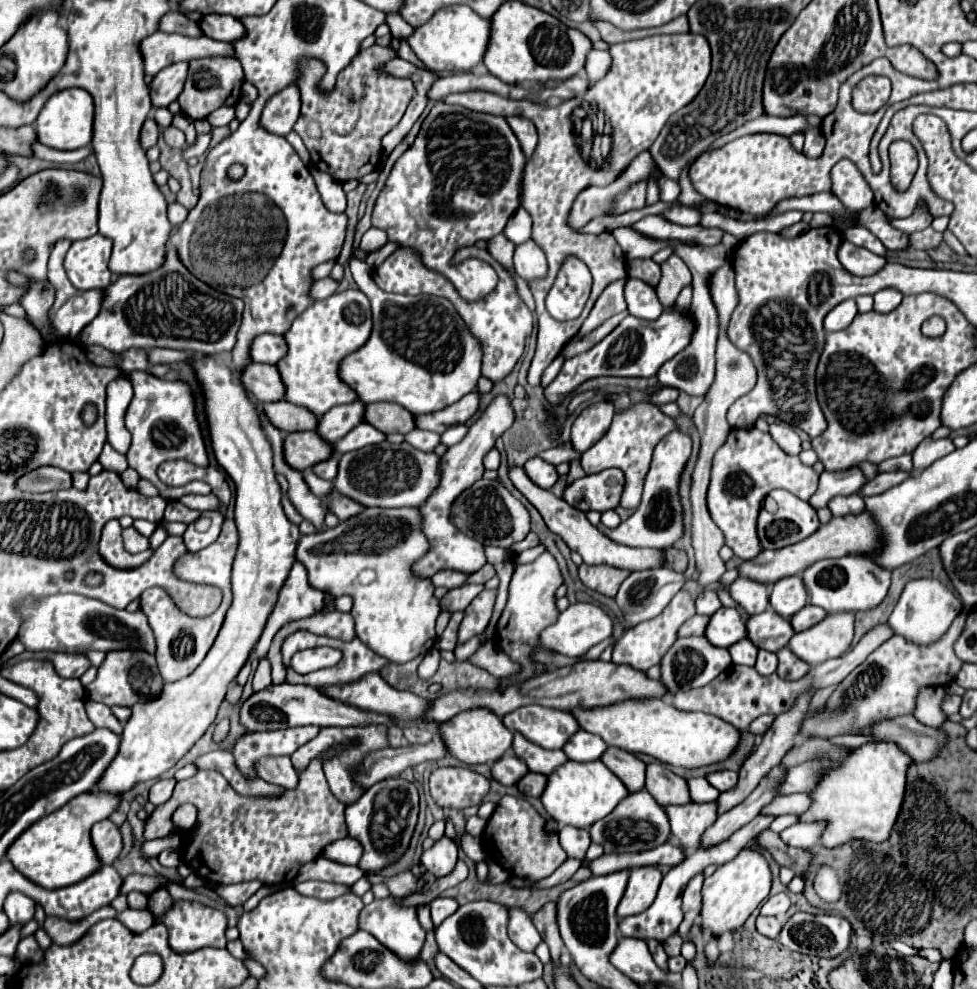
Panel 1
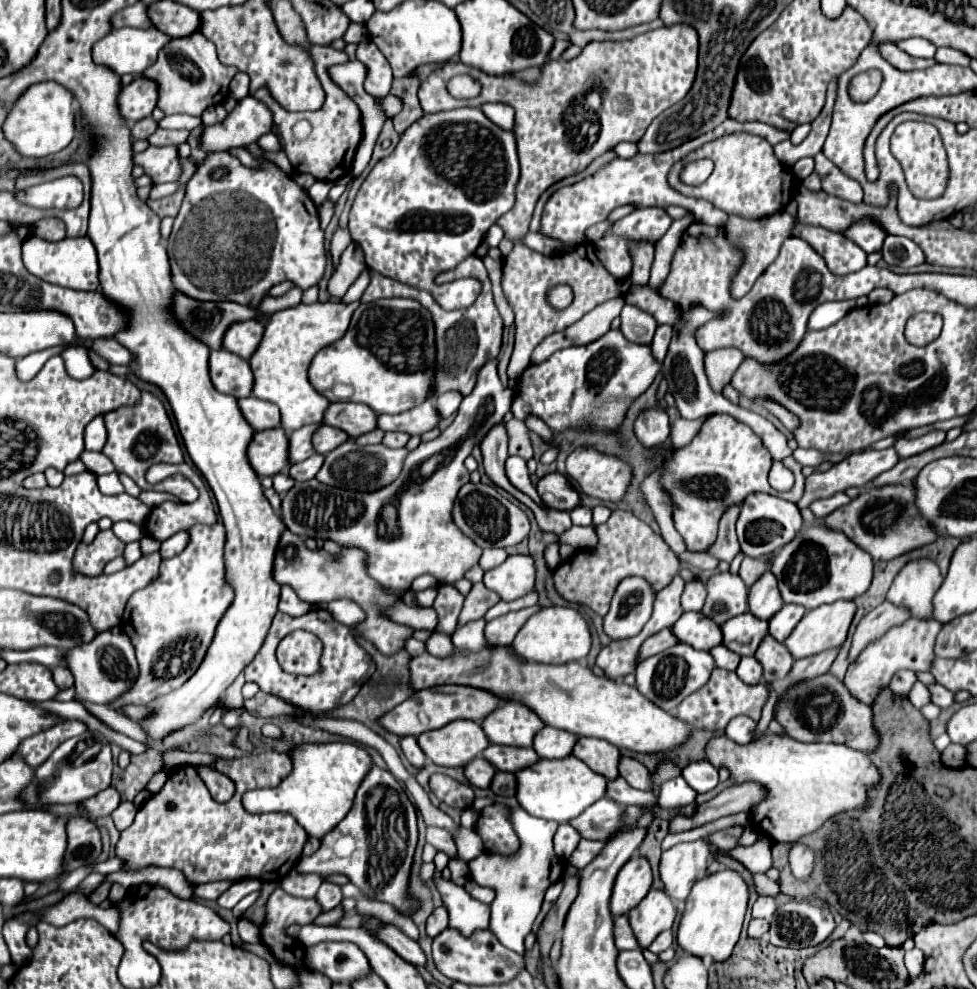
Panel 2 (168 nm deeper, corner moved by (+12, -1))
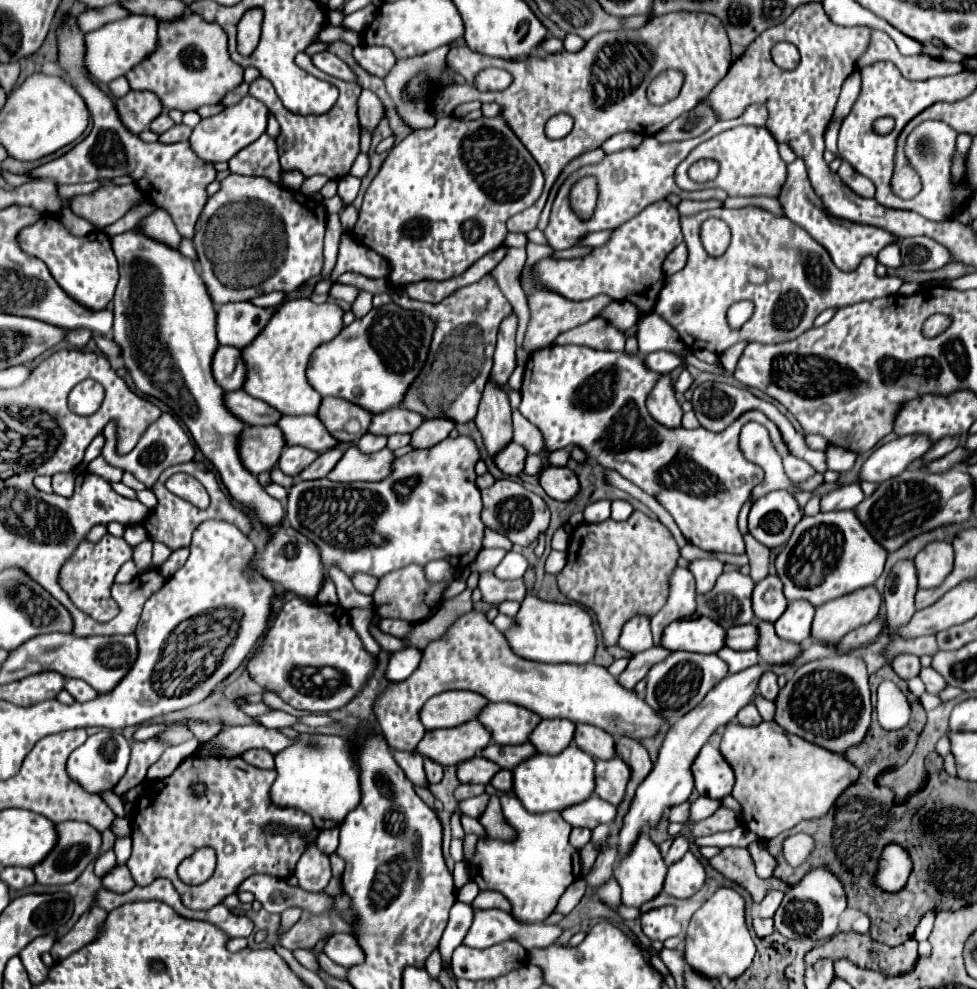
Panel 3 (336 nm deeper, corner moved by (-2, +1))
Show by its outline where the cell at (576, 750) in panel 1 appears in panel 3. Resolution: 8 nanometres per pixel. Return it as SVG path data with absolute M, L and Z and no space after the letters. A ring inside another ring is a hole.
M556 718L556 720L542 720L536 730L530 734L530 742L542 754L558 754L574 740L574 728L570 720Z

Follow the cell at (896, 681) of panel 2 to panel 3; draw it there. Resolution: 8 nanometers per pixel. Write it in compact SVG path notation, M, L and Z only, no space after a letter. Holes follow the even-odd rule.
M896 656L896 660L892 660L892 668L904 680L916 678L922 670L918 656Z

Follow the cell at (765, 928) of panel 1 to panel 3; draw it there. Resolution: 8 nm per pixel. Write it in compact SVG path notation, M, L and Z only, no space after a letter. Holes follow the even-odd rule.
M754 916L754 924L752 924L752 926L754 926L754 930L756 930L756 934L758 934L760 938L774 932L774 920L772 920L772 918L764 920L764 918L760 918L760 916Z

